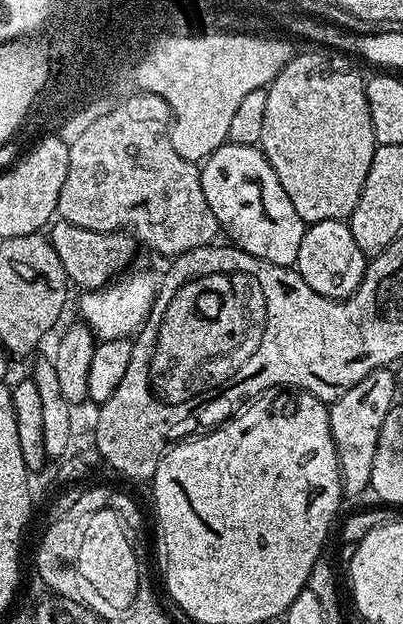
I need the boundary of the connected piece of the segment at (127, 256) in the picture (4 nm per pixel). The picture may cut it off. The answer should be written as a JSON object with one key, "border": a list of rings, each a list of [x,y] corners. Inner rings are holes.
{"border":[[[60,221],[48,228],[47,238],[63,264],[66,280],[80,289],[104,287],[114,277],[120,276],[130,266],[128,263],[133,259],[133,250],[139,247],[132,234],[125,231],[92,231]]]}

